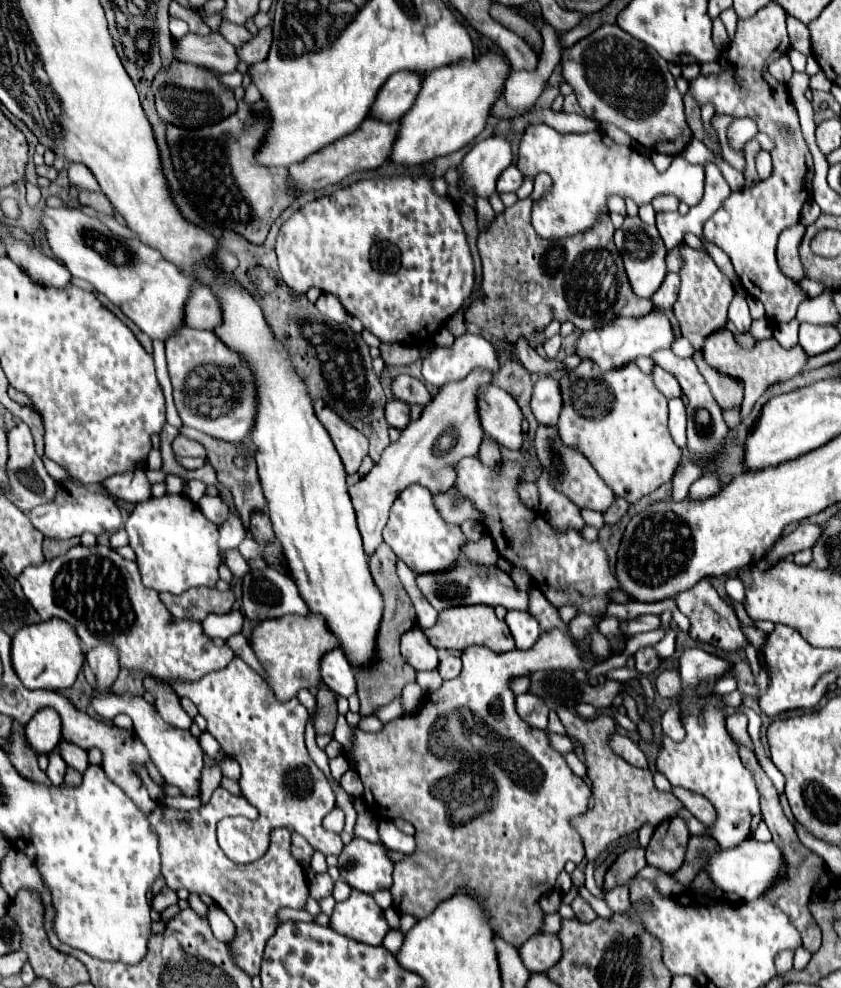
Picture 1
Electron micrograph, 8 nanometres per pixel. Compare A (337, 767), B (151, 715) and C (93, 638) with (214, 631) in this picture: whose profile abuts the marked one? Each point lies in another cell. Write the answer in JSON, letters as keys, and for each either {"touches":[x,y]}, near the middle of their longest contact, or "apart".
{"A":"apart","B":"apart","C":{"touches":[203,632]}}

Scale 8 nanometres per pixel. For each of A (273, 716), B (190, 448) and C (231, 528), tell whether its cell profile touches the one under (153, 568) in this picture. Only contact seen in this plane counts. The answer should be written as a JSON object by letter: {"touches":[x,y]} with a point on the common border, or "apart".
{"A":"apart","B":"apart","C":{"touches":[218,541]}}

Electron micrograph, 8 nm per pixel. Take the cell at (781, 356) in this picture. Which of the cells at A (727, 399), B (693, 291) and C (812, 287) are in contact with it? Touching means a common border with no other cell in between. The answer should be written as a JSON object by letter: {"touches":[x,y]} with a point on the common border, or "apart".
{"A":{"touches":[717,369]},"B":{"touches":[710,336]},"C":"apart"}

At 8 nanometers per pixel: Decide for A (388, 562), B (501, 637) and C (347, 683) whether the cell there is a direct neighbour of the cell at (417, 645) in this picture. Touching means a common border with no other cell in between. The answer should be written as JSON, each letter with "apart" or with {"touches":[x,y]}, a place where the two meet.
{"A":{"touches":[401,652]},"B":{"touches":[427,640]},"C":"apart"}

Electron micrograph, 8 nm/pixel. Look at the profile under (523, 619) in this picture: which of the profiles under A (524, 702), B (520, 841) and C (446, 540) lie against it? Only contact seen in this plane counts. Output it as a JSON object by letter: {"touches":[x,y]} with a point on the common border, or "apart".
{"A":"apart","B":{"touches":[531,646]},"C":"apart"}

